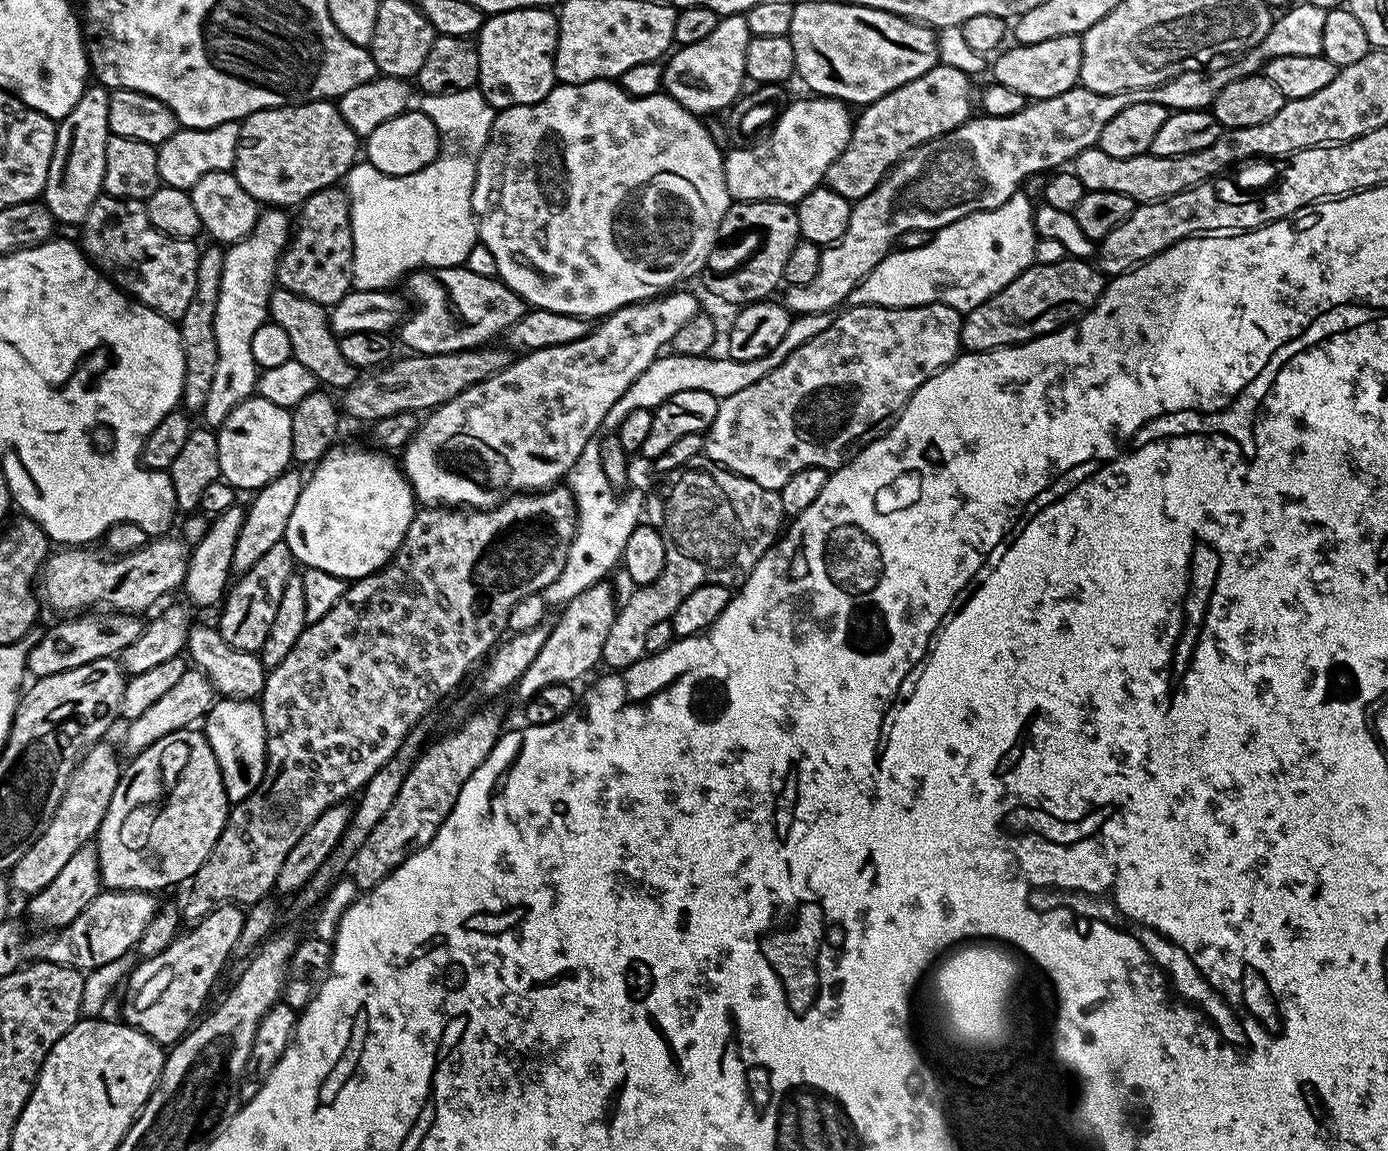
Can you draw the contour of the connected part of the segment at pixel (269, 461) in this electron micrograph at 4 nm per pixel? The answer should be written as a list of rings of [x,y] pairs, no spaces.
[[[253,394],[238,406],[234,406],[226,422],[222,422],[216,432],[218,466],[220,475],[226,483],[237,490],[255,490],[289,471],[293,463],[291,421],[292,413],[289,409],[274,406],[274,402],[266,402],[266,398],[259,394]]]

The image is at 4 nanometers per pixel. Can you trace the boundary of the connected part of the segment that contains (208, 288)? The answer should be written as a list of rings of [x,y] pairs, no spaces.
[[[220,246],[204,248],[198,258],[198,282],[194,286],[194,298],[186,306],[186,314],[178,321],[180,345],[184,355],[184,389],[180,395],[183,407],[189,413],[203,413],[210,385],[218,370],[218,342],[214,342],[214,310],[218,310],[218,290],[222,286],[222,262],[225,249]]]

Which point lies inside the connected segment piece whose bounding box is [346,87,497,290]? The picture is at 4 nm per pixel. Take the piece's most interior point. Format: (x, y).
(400, 224)

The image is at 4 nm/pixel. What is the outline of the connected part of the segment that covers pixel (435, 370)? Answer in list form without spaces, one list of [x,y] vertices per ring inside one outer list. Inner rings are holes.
[[[481,346],[469,348],[467,352],[450,354],[404,354],[404,357],[393,359],[387,366],[373,371],[365,378],[357,379],[351,388],[343,393],[342,408],[356,420],[375,422],[390,414],[403,412],[427,413],[440,408],[446,402],[458,398],[462,390],[470,390],[478,382],[509,368],[514,356],[507,347]],[[348,411],[348,412],[347,412]]]

